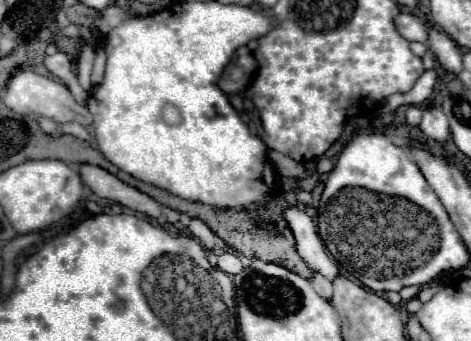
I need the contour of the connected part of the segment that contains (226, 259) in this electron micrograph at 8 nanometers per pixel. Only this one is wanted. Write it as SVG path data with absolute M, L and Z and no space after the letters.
M223 252L223 254L219 254L217 268L223 270L223 272L227 272L227 274L237 274L237 272L243 270L243 264L241 264L241 260L239 260L237 254L233 254L233 252Z

